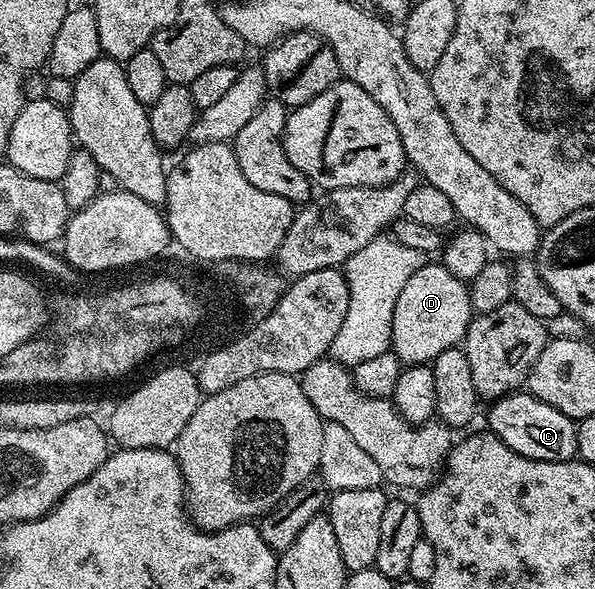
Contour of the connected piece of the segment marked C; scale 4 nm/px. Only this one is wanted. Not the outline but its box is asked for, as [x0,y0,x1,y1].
[487,391,577,461]

